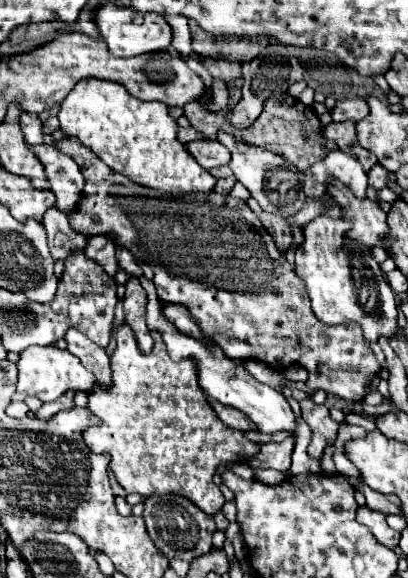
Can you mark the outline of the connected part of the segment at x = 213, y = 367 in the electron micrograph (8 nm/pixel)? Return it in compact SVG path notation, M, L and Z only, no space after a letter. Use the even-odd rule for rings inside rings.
M144 276L140 278L141 285L147 291L148 299L148 326L150 330L158 330L168 346L168 354L174 362L186 358L186 356L192 356L196 358L198 362L198 378L200 378L200 388L206 392L206 396L222 402L222 404L228 404L228 406L234 406L238 410L242 410L244 414L248 414L252 418L252 422L262 430L262 432L294 432L296 430L296 416L292 412L292 408L288 406L286 398L282 396L282 392L258 382L254 376L250 376L242 366L236 366L230 358L224 356L224 352L220 348L214 348L214 350L208 350L202 342L196 342L194 338L188 338L184 334L180 334L174 324L170 324L164 316L162 316L162 306L160 306L160 300L156 296L156 290L154 290L154 283L152 280L148 280Z

